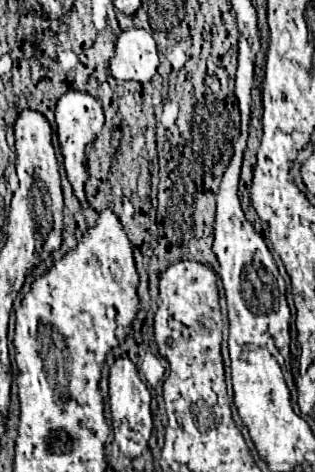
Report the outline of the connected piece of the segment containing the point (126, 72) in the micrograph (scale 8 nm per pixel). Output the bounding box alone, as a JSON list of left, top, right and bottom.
[106,29,158,83]

